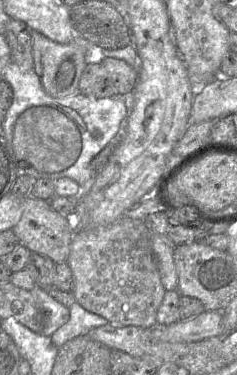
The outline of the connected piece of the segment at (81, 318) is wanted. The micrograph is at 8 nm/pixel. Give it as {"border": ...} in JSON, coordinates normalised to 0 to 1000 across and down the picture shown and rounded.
{"border":[[[325,805],[291,819],[291,832],[291,853],[211,896],[241,928],[325,896],[363,893],[380,880],[456,861],[443,848],[359,827]]]}

